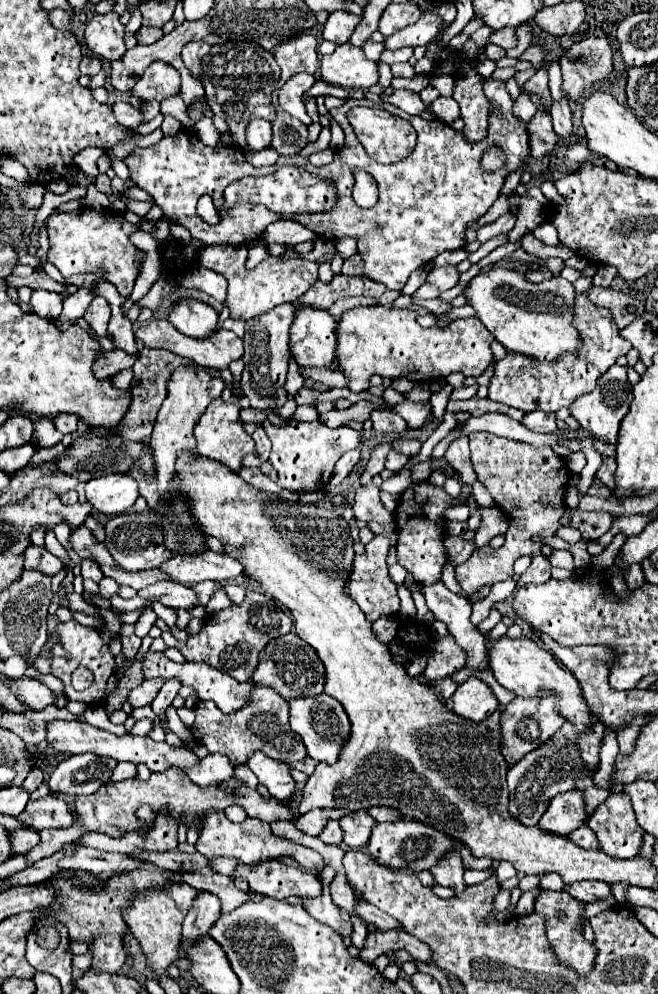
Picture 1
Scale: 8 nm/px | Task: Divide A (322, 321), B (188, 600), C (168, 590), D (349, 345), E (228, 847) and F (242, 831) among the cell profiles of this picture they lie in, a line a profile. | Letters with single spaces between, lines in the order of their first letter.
A
B C
D
E F

